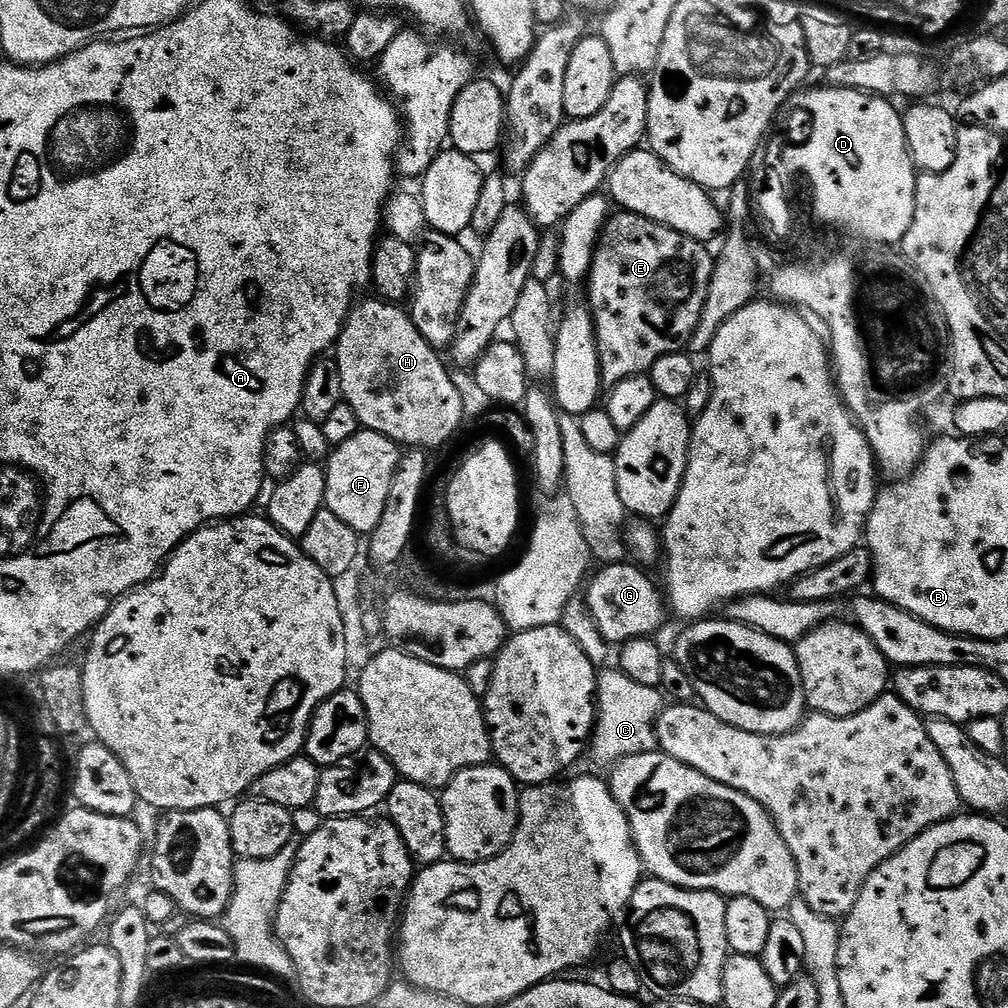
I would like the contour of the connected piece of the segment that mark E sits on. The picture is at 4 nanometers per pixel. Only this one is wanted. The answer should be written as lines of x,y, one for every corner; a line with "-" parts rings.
620,210
609,215
586,281
586,303
596,327
600,379
605,385
613,386
631,376
651,373
660,356
679,353
691,341
698,318
702,318
702,306
706,306
714,263
713,253
704,248
707,247
701,241
691,240
633,212

